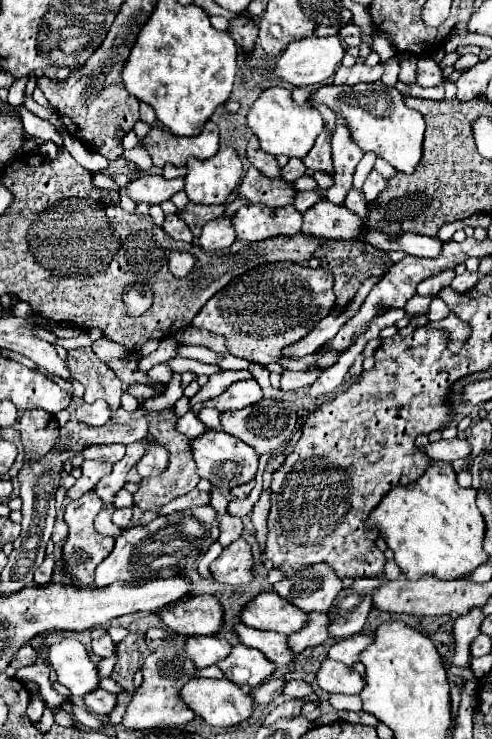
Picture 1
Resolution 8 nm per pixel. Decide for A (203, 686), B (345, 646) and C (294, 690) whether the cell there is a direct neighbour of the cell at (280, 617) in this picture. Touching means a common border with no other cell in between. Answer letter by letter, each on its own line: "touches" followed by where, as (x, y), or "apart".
A: apart
B: apart
C: apart

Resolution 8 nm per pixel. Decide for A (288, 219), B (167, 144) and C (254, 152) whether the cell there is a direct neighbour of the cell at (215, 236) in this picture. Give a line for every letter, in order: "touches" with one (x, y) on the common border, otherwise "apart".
A: touches (233, 229)
B: apart
C: apart

